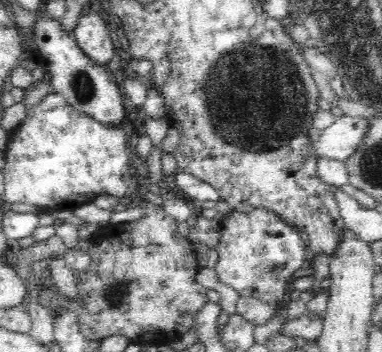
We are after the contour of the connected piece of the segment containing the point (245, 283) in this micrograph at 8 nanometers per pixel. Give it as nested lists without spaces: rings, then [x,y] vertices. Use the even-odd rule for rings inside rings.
[[[257,208],[253,212],[235,212],[232,210],[227,216],[219,218],[217,229],[221,238],[216,246],[218,260],[214,270],[219,275],[221,282],[232,286],[237,296],[253,297],[270,305],[286,302],[285,290],[293,272],[297,272],[305,263],[305,249],[297,230],[290,228],[275,213],[264,208]]]

